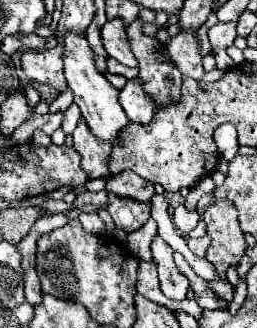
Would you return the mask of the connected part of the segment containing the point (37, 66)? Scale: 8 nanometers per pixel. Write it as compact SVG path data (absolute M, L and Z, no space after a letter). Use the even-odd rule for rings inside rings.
M25 51L21 65L31 81L47 83L59 91L67 89L63 75L63 51Z

